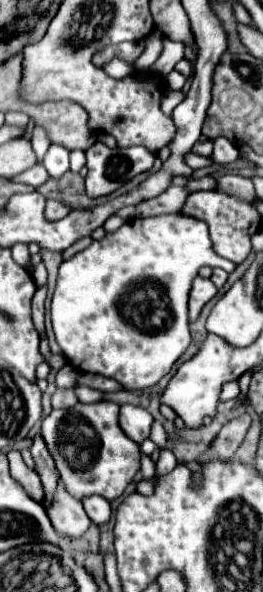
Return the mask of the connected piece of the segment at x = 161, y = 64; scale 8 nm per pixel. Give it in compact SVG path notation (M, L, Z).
M163 36L163 52L161 52L159 60L151 66L151 70L157 72L157 74L161 74L161 76L169 74L175 68L175 64L183 58L183 48L185 48L183 44L173 42L173 40L169 40L169 38Z

